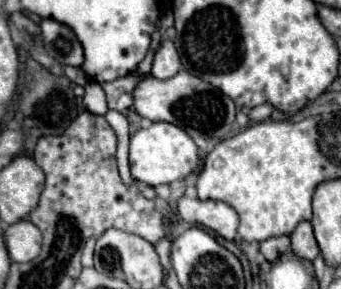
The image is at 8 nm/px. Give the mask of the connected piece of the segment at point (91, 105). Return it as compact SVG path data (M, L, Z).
M95 81L85 85L85 97L83 97L84 108L95 115L105 115L107 113L107 99L103 87Z

